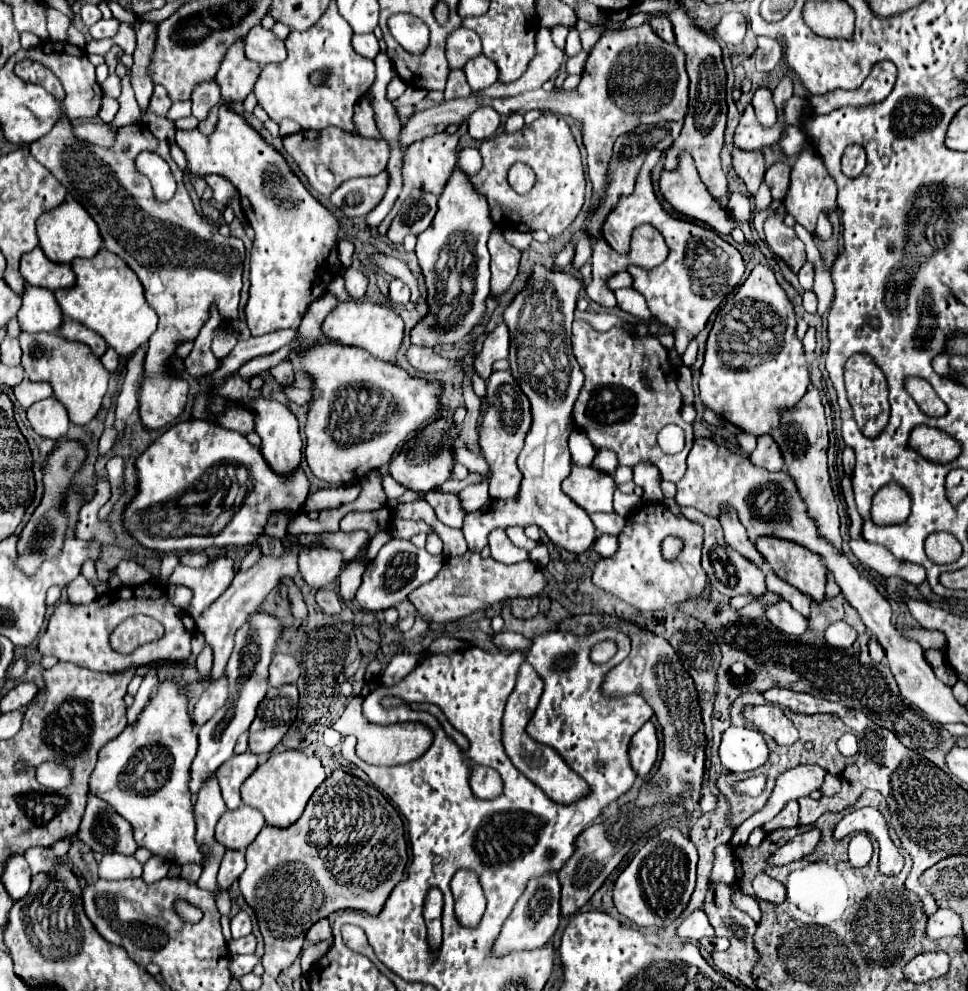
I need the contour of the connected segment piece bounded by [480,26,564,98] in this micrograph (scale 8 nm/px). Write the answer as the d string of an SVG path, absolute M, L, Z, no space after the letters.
M542 26L536 36L536 56L530 62L528 70L516 82L510 84L496 82L494 86L486 88L480 94L486 94L490 98L500 98L500 96L514 96L526 90L538 90L546 80L550 80L560 70L562 62L564 62L564 52L552 44L550 30Z

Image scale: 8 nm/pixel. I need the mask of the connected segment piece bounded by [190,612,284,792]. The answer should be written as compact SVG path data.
M252 612L248 616L248 622L244 622L236 634L234 634L234 650L226 666L228 676L228 700L224 708L220 708L212 720L208 720L204 726L200 726L198 732L198 754L192 762L192 780L190 790L198 792L200 786L214 776L216 768L234 756L234 744L242 732L246 732L256 716L258 704L264 700L268 692L268 666L274 654L274 646L280 640L284 626L276 616L268 616L264 612Z

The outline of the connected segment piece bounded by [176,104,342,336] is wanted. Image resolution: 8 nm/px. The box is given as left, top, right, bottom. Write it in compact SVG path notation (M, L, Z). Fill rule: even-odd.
M226 104L220 106L220 116L212 134L176 130L176 140L184 154L188 154L186 174L198 178L218 174L238 188L246 220L256 232L250 250L252 288L246 304L246 324L252 336L284 328L298 330L308 306L326 292L332 278L342 270L336 250L340 230L338 218L304 188L284 156L268 144L244 116L232 112ZM328 226L332 234L326 232Z

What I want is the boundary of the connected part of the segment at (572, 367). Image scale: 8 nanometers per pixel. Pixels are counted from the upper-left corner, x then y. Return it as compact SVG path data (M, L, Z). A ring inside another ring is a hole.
M534 264L528 286L514 296L514 300L502 314L504 324L510 330L508 360L512 376L516 376L516 382L530 400L532 428L518 456L518 468L520 472L524 472L524 478L520 482L516 498L490 498L490 502L482 510L464 516L462 532L468 542L468 550L480 552L488 544L488 534L496 528L526 528L530 524L542 528L556 546L562 546L574 554L586 552L596 540L596 528L590 516L580 510L560 488L562 480L570 474L572 468L568 450L568 436L574 428L572 406L584 384L584 374L576 362L576 356L572 354L570 344L570 326L574 320L576 298L582 286L584 284L574 274L554 272L542 264ZM520 352L528 352L528 356L520 356Z

